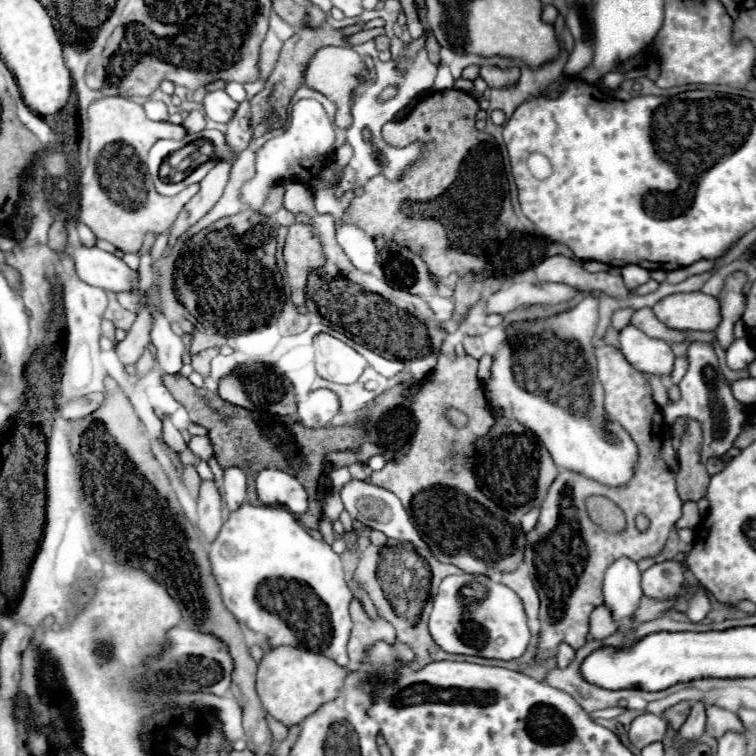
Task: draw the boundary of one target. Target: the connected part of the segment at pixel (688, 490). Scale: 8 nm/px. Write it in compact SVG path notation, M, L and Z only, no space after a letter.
M687 418L685 432L681 434L681 446L677 450L679 472L677 472L677 490L681 500L701 500L709 486L709 474L697 456L701 452L703 430L695 418Z

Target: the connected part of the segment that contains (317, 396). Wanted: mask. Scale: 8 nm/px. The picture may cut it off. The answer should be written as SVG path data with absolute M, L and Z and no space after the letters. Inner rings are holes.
M315 390L297 400L297 422L307 428L327 426L339 414L339 400L331 390Z

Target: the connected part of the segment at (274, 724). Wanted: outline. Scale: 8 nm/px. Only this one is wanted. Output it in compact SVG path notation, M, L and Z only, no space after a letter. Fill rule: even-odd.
M267 716L267 722L269 722L269 728L271 728L271 734L273 734L273 740L281 742L287 738L287 726L281 724L279 720L275 720L273 716Z

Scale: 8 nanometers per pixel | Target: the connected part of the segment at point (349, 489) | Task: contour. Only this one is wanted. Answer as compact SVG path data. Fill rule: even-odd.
M353 478L341 488L341 500L345 504L345 510L351 514L351 518L363 522L365 526L381 530L387 538L391 538L395 542L413 542L415 546L427 548L427 544L423 544L423 540L419 538L419 532L413 526L411 518L407 516L405 508L401 506L401 500L393 492L389 492L385 488L379 488L379 486L373 486L365 480L355 480Z

